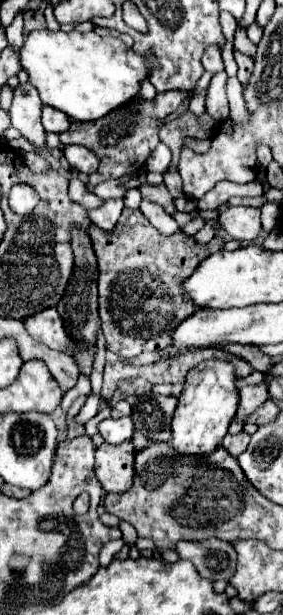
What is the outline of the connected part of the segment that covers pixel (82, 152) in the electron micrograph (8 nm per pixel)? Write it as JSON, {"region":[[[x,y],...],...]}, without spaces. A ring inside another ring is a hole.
{"region":[[[65,146],[65,158],[71,166],[75,166],[83,174],[93,174],[99,168],[99,158],[85,146]]]}

